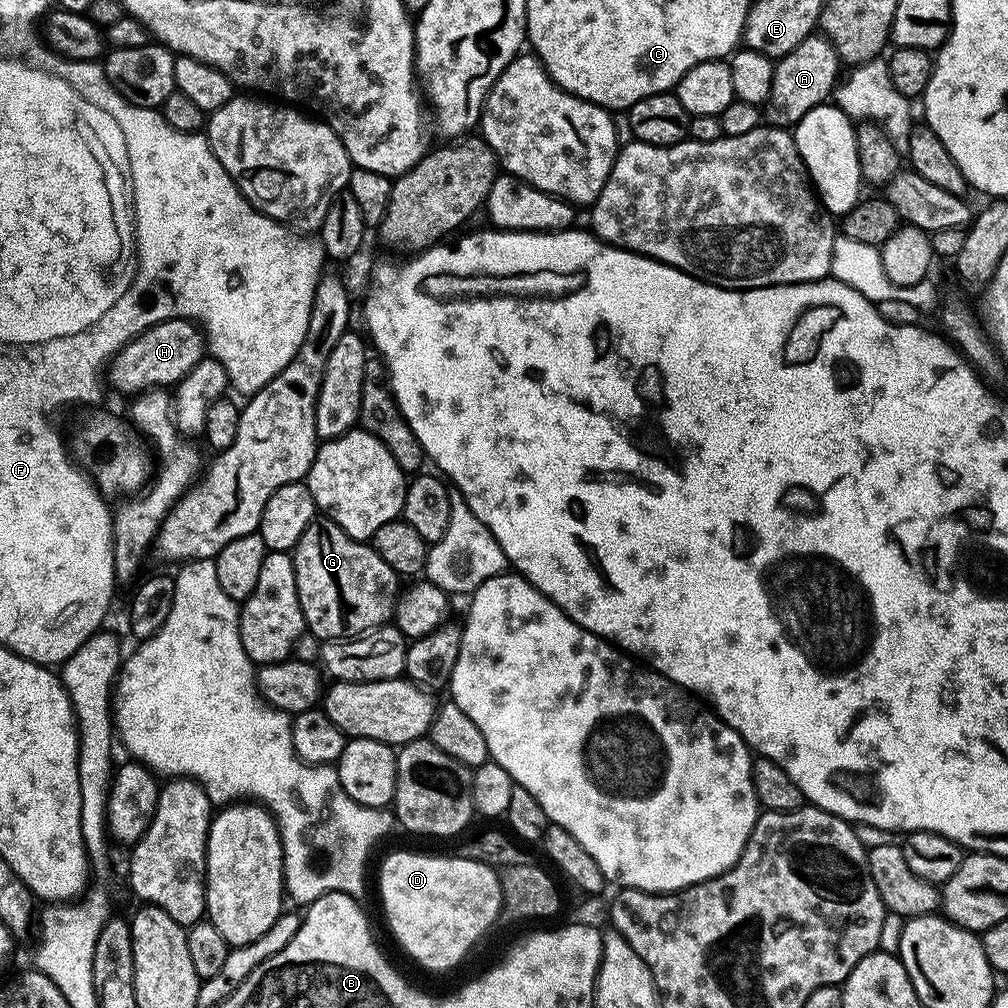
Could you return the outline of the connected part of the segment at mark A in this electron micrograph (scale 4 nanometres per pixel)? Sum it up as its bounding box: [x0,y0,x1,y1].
[766,34,842,126]

